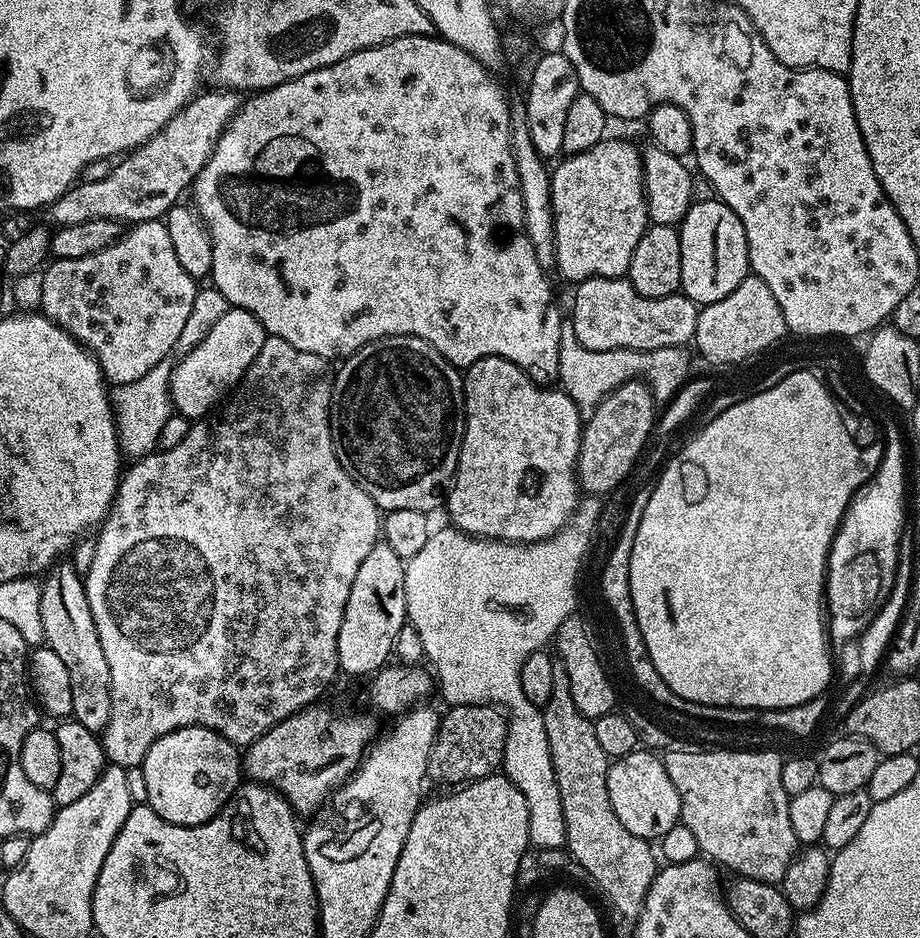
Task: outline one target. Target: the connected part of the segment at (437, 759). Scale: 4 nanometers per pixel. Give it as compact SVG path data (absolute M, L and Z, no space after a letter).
M458 704L446 711L441 715L438 734L435 736L434 746L431 747L430 760L427 763L429 779L432 782L448 784L444 786L458 786L493 775L501 767L504 759L508 723L503 711L487 704Z

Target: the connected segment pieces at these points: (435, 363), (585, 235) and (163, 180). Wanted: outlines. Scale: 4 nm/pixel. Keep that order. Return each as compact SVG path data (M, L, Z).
M387 336L381 340L370 342L362 346L347 360L343 361L335 369L334 379L332 381L332 409L330 410L330 426L332 427L332 445L338 454L338 462L374 498L374 502L385 513L394 510L418 510L429 514L435 513L436 507L445 503L448 490L452 486L452 480L456 476L456 467L458 466L458 454L462 446L464 437L464 382L461 369L442 355L434 346L430 346L422 338L417 336Z
M605 138L584 152L565 155L560 162L550 172L555 271L560 271L571 282L595 276L623 277L630 258L634 258L638 238L650 227L641 149L636 149L628 140Z
M201 91L193 96L185 108L178 110L178 114L174 114L174 118L166 122L161 132L154 134L140 147L132 149L119 162L113 163L112 172L97 180L85 179L73 184L53 204L47 205L47 223L63 226L106 218L131 226L167 217L171 208L183 197L180 195L183 192L185 195L196 183L196 175L202 170L202 166L206 166L218 138L224 133L224 127L242 107L239 91L216 91L220 92Z

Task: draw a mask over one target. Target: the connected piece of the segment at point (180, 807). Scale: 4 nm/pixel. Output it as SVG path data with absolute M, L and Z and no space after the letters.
M190 726L154 741L144 759L143 772L149 808L171 824L198 826L213 820L240 787L242 752L214 730Z

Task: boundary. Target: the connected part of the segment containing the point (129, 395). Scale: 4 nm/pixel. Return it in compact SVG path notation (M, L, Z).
M171 359L158 362L154 370L142 374L135 382L115 385L111 389L112 412L116 415L116 433L120 443L120 451L129 461L141 460L157 451L158 434L162 434L162 425L166 418L174 414L172 395L170 394L170 378L172 377Z

